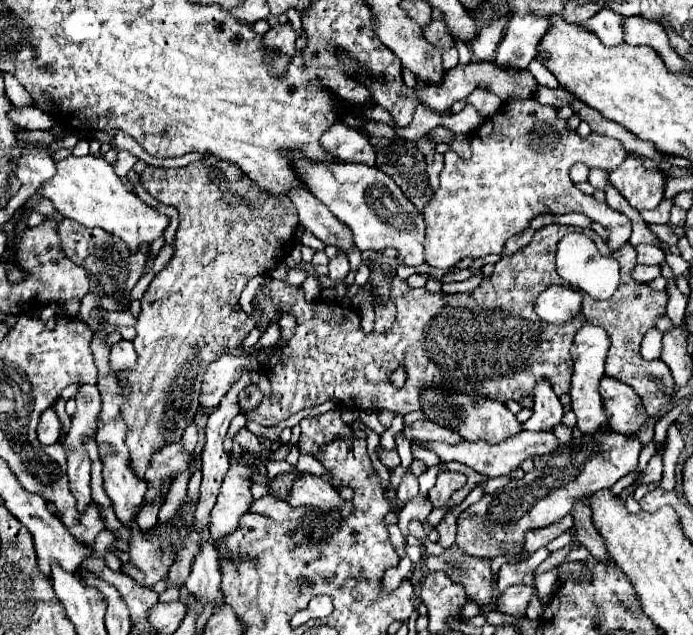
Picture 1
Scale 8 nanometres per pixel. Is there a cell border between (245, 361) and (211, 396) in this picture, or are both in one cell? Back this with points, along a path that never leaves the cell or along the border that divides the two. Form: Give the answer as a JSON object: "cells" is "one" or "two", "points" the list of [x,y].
{"cells":"one","points":[[229,368],[215,398]]}

